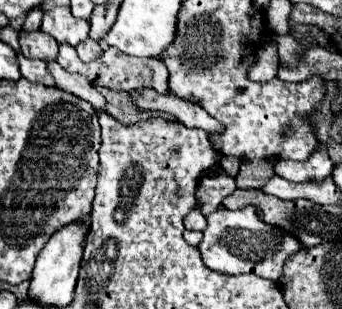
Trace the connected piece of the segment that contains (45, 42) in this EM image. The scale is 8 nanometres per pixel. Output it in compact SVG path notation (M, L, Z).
M42 31L24 33L20 37L20 49L22 53L26 53L26 57L42 59L42 61L54 61L58 55L58 43L54 41L54 37Z

